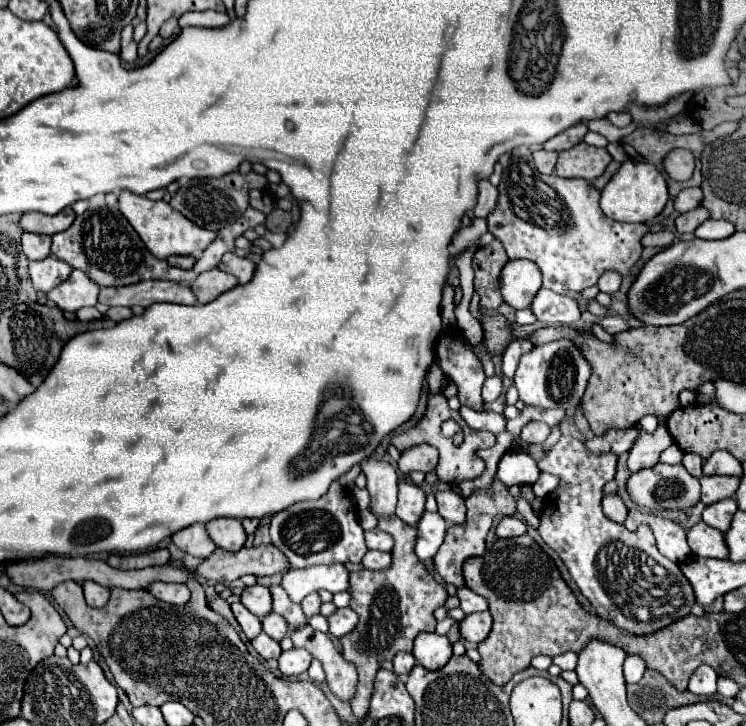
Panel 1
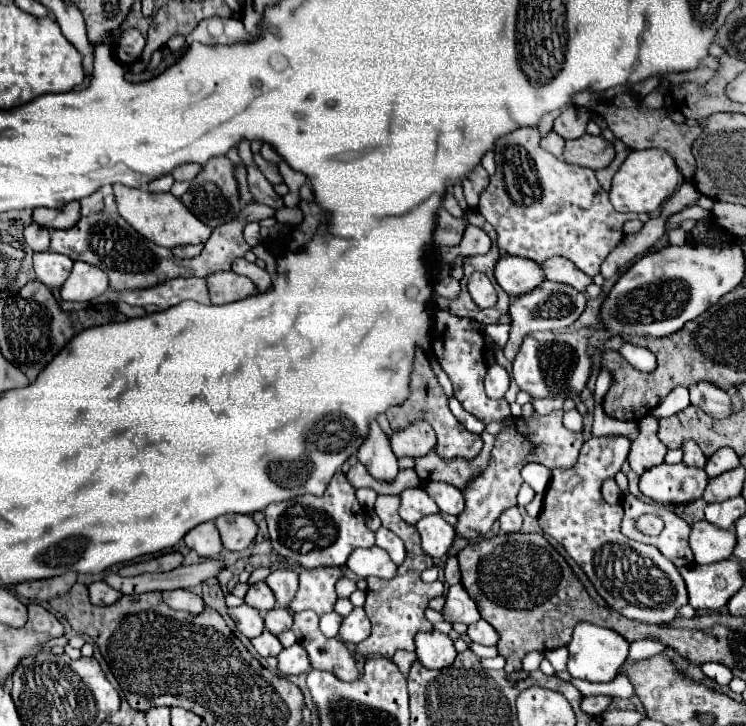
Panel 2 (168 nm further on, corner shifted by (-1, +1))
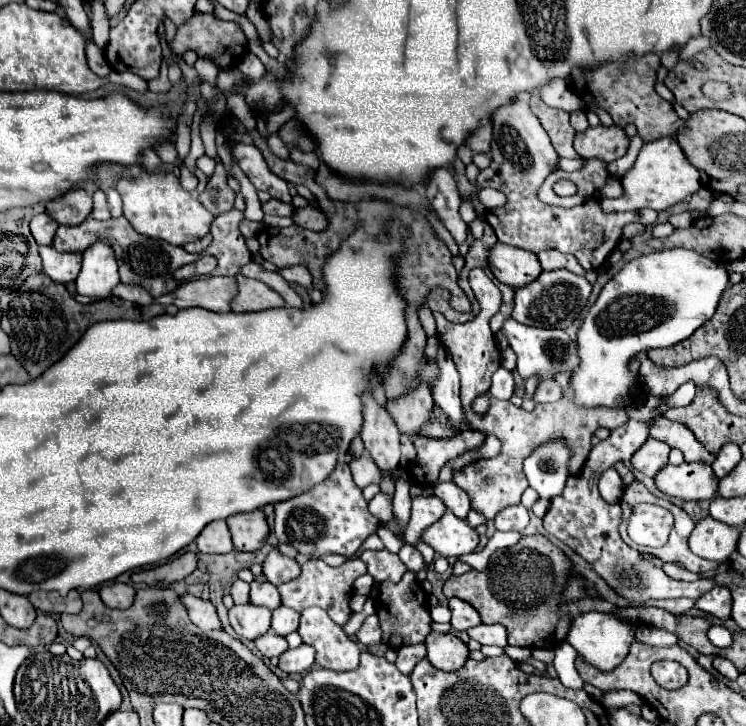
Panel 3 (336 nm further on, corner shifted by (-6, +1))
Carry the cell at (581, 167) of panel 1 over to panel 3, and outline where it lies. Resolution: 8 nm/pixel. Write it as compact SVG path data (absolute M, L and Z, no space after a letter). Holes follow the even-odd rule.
M597 126L597 128L587 128L585 132L579 132L575 136L573 146L581 158L599 158L603 162L613 162L627 152L629 138L619 126L611 126L611 128Z

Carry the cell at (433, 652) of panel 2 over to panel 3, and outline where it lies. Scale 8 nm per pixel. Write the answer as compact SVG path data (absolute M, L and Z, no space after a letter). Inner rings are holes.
M431 632L425 640L425 646L427 646L427 660L435 668L445 672L459 670L469 656L467 644L463 644L455 634Z

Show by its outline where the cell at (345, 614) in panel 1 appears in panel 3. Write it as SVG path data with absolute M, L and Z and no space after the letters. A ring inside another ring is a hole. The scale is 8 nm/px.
M377 614L367 616L363 626L357 632L357 642L365 644L365 646L373 646L373 644L379 644L379 638L381 638L381 630L379 630Z

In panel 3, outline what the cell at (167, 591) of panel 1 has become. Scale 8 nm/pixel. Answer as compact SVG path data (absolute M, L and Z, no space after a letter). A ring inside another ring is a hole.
M183 594L183 596L181 596L181 602L183 602L183 606L187 608L191 622L193 622L195 626L199 626L201 630L221 628L221 622L219 622L219 618L217 618L215 606L213 606L209 600L203 600L203 598L193 596L193 594Z

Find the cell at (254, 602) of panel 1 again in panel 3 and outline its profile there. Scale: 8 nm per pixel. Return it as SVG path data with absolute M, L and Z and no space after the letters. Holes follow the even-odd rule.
M251 582L251 604L255 606L265 606L269 610L275 610L277 606L281 606L281 598L279 598L279 590L277 586L271 586L271 582Z

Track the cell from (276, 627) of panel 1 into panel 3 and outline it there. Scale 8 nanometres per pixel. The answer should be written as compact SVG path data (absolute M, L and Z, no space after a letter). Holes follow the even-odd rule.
M279 606L273 610L273 620L271 620L271 628L275 634L279 636L287 636L289 632L295 632L299 626L299 612L287 608L287 606Z

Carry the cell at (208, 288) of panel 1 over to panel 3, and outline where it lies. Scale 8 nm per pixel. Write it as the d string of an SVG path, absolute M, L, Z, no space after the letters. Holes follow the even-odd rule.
M237 274L235 282L237 282L237 294L231 300L233 312L257 312L265 308L285 306L283 298L259 280L251 280L251 278L245 278L243 274Z

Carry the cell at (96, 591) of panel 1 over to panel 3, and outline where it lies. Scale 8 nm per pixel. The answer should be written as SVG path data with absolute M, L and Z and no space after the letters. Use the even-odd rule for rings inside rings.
M115 582L115 584L101 586L99 594L101 594L101 600L105 602L107 608L121 608L123 610L123 608L129 608L133 604L135 590L129 584Z

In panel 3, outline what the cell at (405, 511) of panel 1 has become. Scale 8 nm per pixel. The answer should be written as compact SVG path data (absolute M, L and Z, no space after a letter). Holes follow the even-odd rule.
M417 496L411 506L411 520L405 528L405 542L417 544L419 534L445 514L445 504L437 496Z

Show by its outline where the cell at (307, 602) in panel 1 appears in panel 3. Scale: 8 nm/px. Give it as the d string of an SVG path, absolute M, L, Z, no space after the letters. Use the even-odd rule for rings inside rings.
M359 558L345 560L337 568L325 564L323 560L307 560L301 566L301 576L295 582L287 582L287 584L279 586L279 594L283 594L283 604L293 608L293 610L297 610L297 612L303 612L309 606L319 606L319 608L329 612L333 622L343 624L351 616L349 598L353 594L353 582L361 574L365 574L365 564Z

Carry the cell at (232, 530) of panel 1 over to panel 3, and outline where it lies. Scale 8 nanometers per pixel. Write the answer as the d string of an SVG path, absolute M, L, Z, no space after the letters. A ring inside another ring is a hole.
M261 510L229 516L227 526L233 538L235 550L243 550L243 552L259 550L265 544L265 538L269 536L269 526Z

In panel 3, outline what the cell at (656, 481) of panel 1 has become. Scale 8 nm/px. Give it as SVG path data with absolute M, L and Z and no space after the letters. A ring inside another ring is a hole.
M689 464L663 466L655 476L657 488L673 498L681 500L711 500L715 498L719 480L715 478L709 464Z

